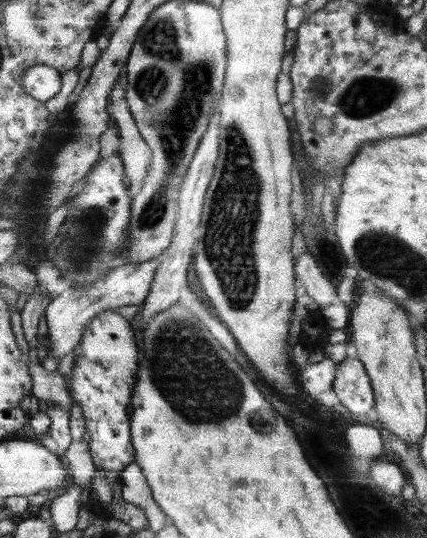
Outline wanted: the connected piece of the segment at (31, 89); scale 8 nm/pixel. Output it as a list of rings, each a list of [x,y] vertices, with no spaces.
[[[35,64],[24,71],[21,88],[26,97],[45,103],[61,90],[61,72],[47,64]]]

